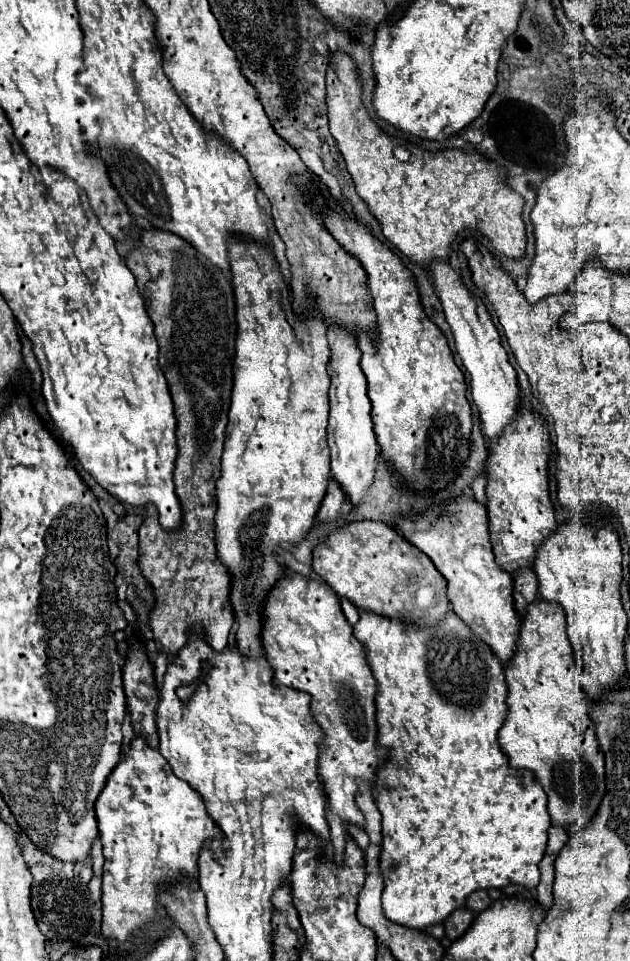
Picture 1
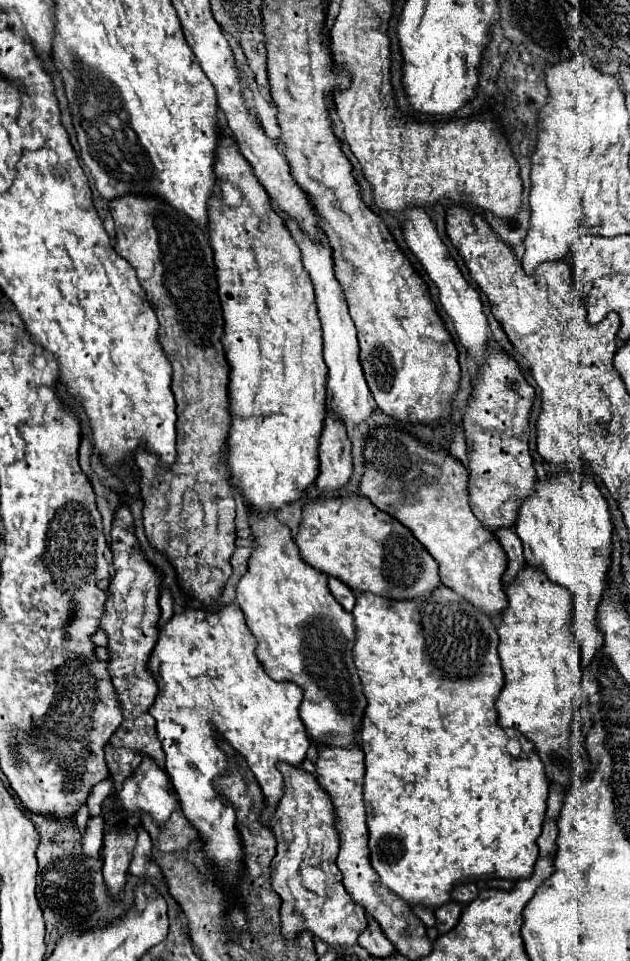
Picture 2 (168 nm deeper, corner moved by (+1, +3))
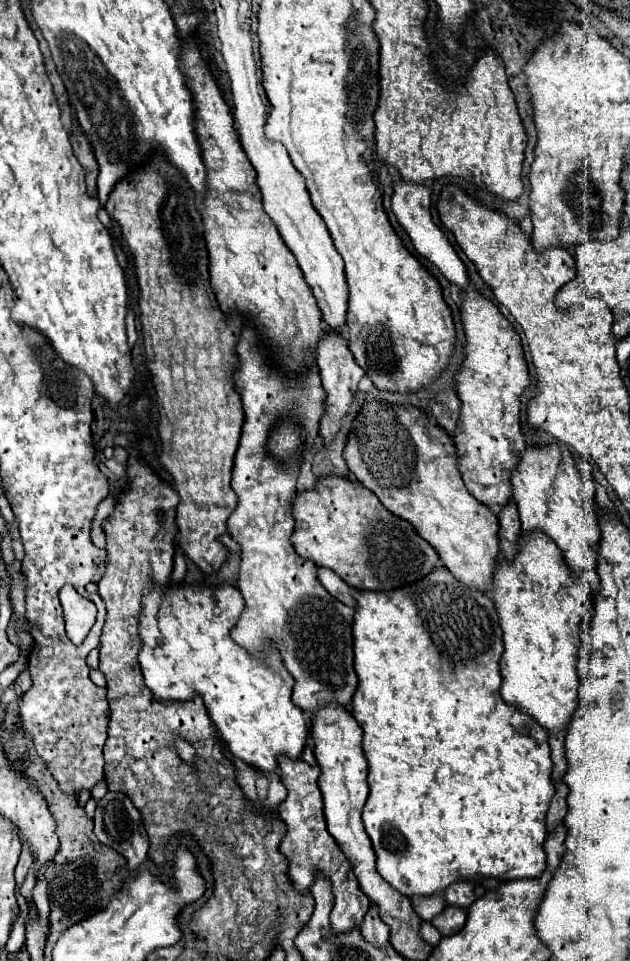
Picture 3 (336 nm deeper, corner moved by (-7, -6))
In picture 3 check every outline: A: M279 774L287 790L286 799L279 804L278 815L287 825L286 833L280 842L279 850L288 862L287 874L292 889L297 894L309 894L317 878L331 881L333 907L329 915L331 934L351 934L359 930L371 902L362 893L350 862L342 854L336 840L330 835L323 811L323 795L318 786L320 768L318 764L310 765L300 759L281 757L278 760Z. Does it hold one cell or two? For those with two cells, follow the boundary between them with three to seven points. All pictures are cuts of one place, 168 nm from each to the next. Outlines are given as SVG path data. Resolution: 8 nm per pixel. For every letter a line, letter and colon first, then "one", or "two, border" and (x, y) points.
A: one

